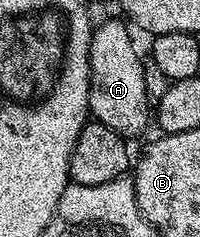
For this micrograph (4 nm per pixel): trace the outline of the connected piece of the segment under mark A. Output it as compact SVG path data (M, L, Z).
M105 21L102 25L100 22L93 30L89 52L89 112L100 125L111 127L120 137L132 139L151 125L151 97L149 101L145 65L133 46L130 26L121 21Z

